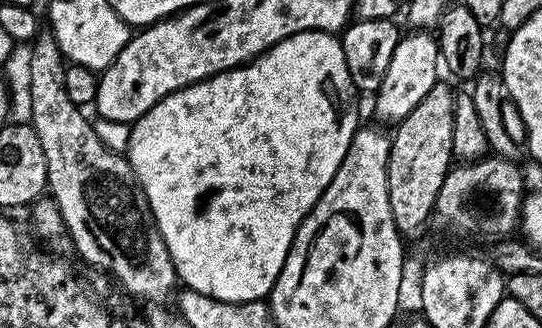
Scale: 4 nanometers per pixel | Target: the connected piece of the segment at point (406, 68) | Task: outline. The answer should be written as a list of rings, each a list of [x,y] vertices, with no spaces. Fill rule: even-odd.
[[[415,30],[412,36],[404,35],[399,44],[393,50],[393,58],[389,62],[389,70],[385,70],[385,78],[381,82],[379,91],[374,93],[375,112],[384,120],[384,125],[398,125],[433,90],[433,86],[440,79],[441,57],[439,55],[438,39],[430,31]],[[387,123],[387,124],[386,124]]]

